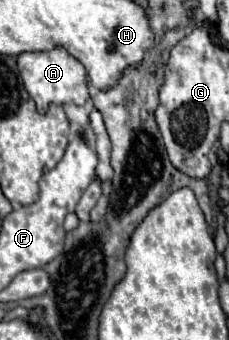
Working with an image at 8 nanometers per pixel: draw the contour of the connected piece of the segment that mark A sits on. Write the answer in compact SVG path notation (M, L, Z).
M56 47L52 51L42 51L42 53L22 53L18 57L18 69L24 81L24 89L36 101L40 113L46 113L48 105L52 103L84 105L90 99L86 67L80 61L76 61L72 55L68 55L62 47Z

